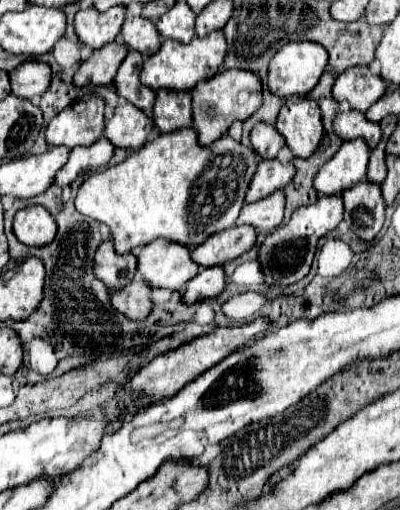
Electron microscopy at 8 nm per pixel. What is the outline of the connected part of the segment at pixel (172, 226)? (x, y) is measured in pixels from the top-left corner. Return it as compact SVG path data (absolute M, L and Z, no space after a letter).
M184 127L178 131L158 135L140 151L128 155L122 163L90 175L78 189L76 209L86 217L106 223L112 229L118 253L128 253L140 245L148 245L158 237L184 243L190 249L194 249L194 245L200 245L200 241L208 239L212 233L228 229L236 223L250 181L258 169L258 161L258 153L252 147L234 141L228 133L212 145L202 147L198 143L198 131L192 127Z

